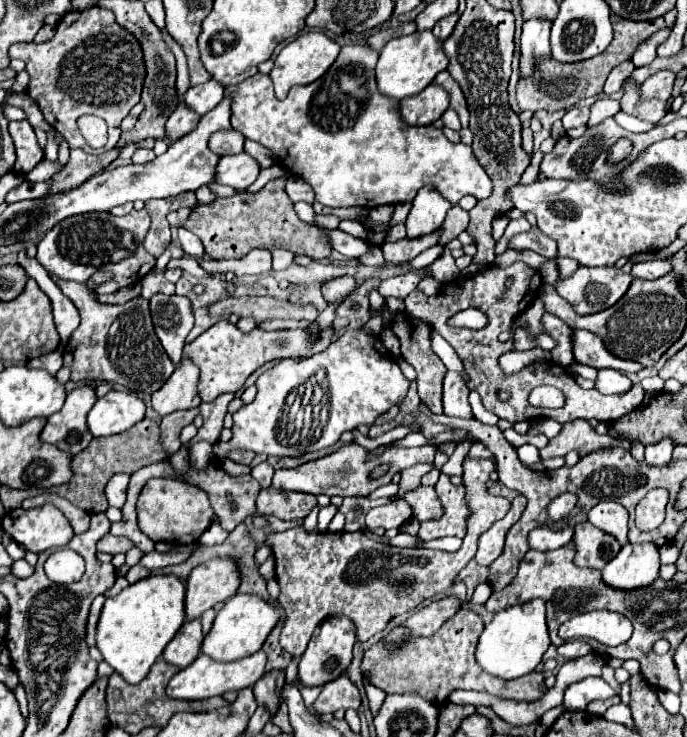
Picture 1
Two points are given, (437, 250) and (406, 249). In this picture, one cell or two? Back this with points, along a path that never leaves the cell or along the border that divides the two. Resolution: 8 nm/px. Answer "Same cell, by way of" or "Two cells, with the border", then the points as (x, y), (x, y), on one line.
Two cells, with the border (407, 265), (410, 260), (416, 258), (416, 256), (423, 253), (425, 250), (428, 250), (430, 247), (435, 246), (438, 243)

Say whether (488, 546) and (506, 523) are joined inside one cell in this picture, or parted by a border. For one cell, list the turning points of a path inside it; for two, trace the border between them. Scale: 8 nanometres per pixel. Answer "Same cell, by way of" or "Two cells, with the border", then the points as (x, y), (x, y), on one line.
Same cell, by way of (494, 533)

